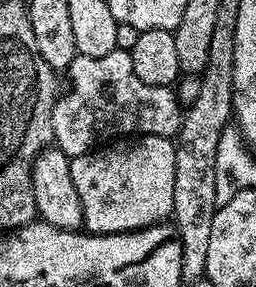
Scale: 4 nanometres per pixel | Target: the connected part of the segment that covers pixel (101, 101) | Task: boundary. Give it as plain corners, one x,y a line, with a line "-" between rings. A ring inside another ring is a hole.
116,50
101,58
76,55
65,76
71,79
71,89
68,92
66,89
55,101
51,121
54,147
66,156
80,156
112,138
171,138
178,133
181,107
174,91
141,82
133,74
131,53

